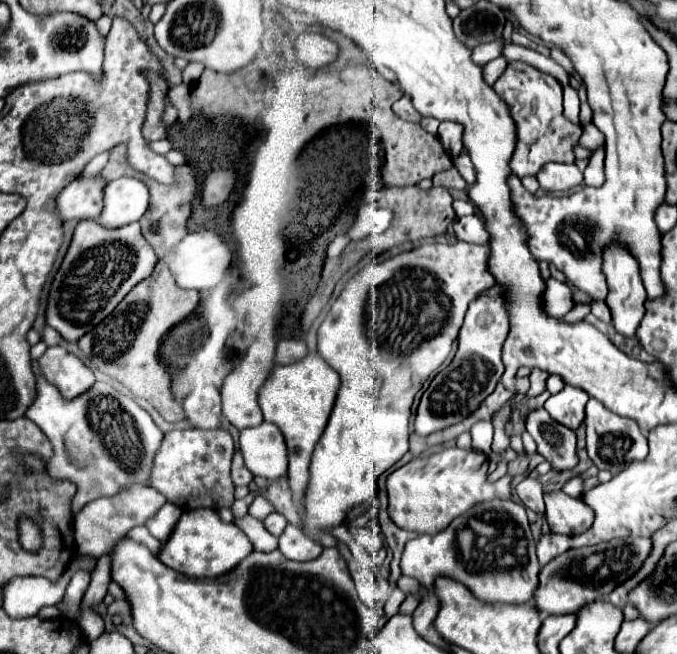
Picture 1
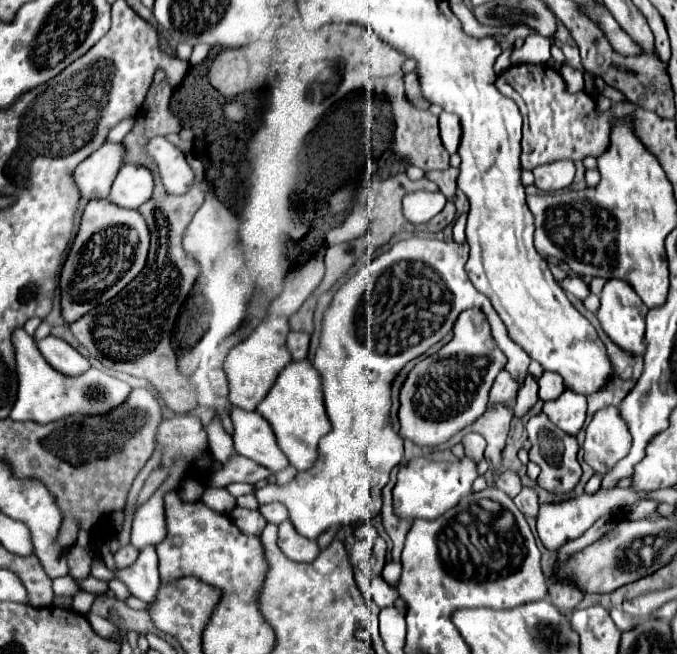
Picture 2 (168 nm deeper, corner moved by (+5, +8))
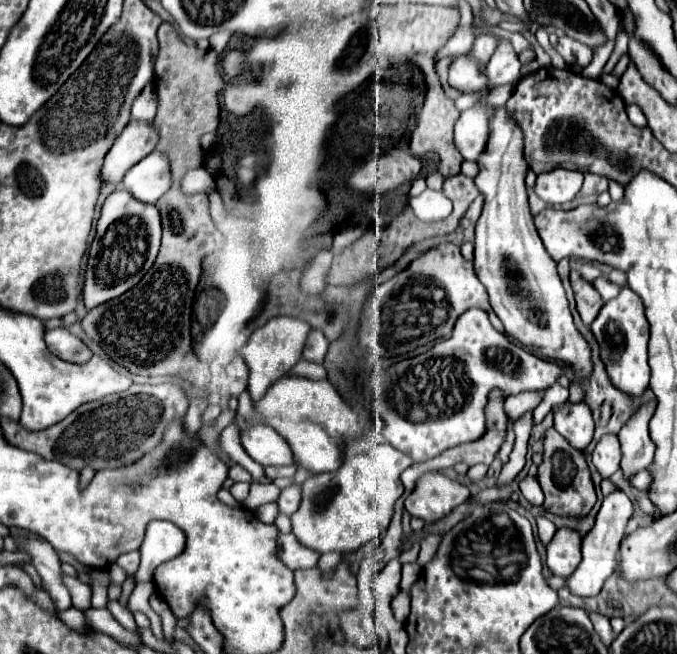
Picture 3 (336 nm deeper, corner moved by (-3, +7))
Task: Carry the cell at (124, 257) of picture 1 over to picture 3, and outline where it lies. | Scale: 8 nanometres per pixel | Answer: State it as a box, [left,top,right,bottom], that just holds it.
[82,189,160,311]

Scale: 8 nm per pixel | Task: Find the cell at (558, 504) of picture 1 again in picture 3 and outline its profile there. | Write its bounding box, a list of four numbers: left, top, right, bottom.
[546,527,582,579]

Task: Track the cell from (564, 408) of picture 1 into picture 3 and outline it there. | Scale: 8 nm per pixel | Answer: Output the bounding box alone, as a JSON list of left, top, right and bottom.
[554,401,594,449]

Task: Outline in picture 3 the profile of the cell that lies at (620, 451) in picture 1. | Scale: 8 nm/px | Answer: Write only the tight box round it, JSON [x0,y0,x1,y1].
[592,433,622,479]

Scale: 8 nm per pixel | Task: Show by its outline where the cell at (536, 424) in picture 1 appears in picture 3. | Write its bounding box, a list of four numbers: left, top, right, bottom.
[538,427,596,515]

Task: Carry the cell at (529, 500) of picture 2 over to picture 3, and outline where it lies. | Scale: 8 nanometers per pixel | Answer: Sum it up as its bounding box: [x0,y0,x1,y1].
[536,517,556,543]

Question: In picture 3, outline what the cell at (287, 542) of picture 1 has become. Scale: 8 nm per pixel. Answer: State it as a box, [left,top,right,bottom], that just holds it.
[278,533,320,571]

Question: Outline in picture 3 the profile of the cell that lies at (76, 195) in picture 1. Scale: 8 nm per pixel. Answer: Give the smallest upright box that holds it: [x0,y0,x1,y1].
[100,123,158,183]

